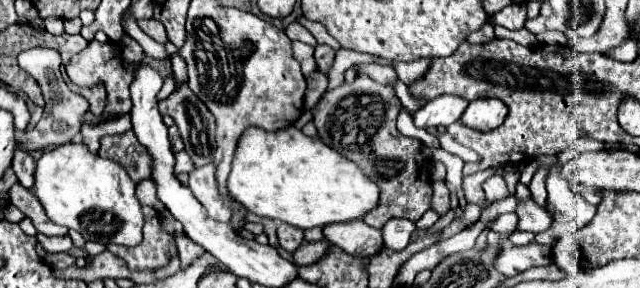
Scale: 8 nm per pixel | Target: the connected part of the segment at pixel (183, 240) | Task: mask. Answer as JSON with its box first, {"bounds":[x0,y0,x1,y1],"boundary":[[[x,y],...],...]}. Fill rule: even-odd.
{"bounds":[176,234,206,268],"boundary":[[[178,234],[176,236],[176,246],[178,246],[178,256],[180,256],[180,268],[188,268],[190,264],[194,264],[206,250],[202,250],[202,246],[194,244],[186,234]]]}

